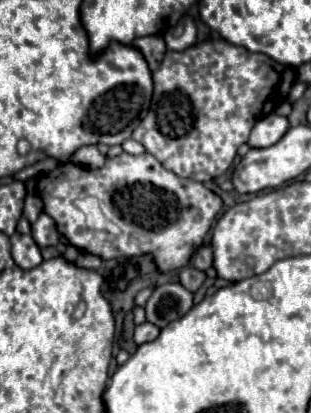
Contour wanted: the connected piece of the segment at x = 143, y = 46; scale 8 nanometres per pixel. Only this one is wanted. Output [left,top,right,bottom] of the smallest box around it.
[132,36,166,70]

